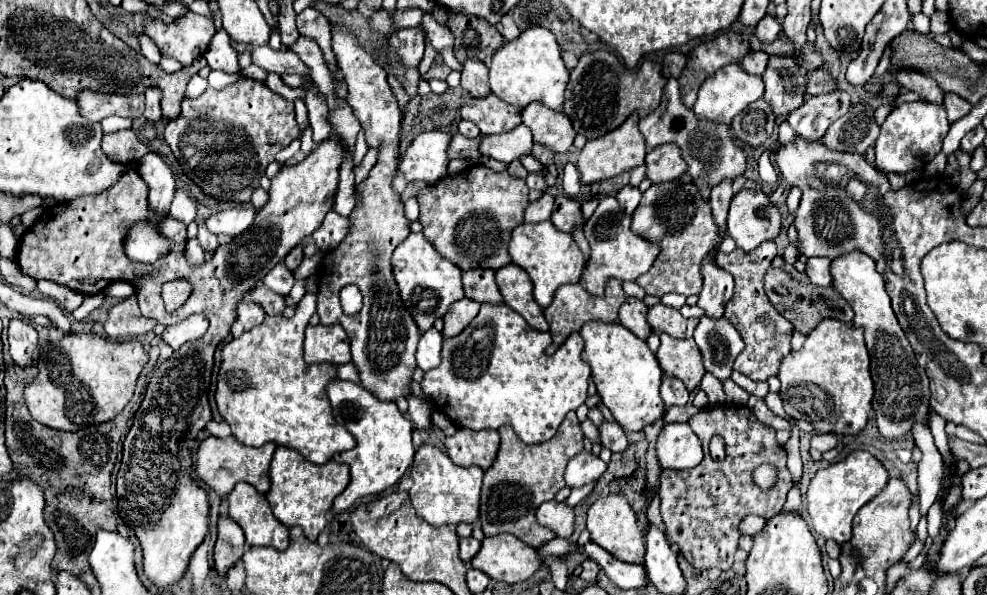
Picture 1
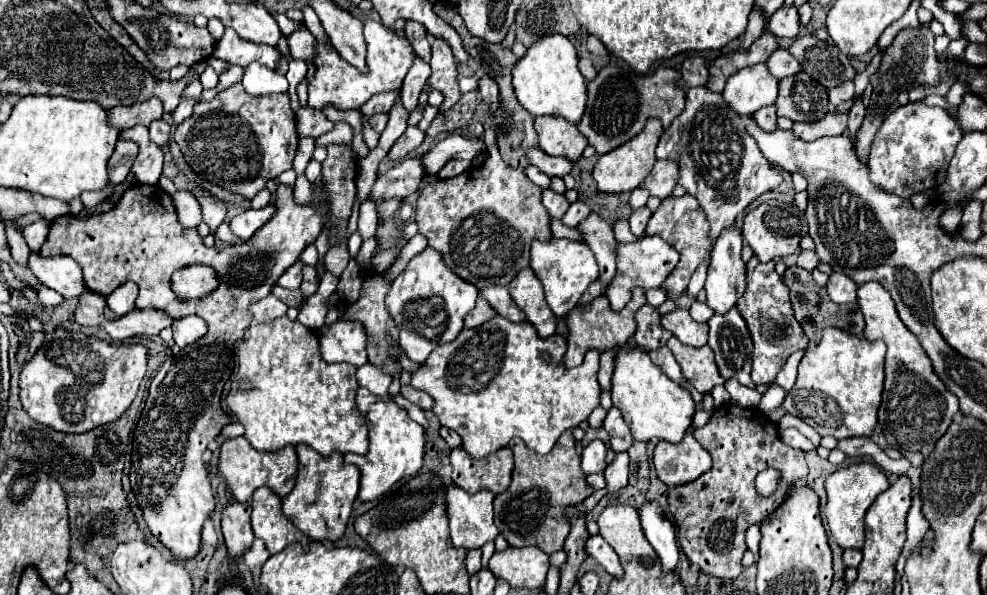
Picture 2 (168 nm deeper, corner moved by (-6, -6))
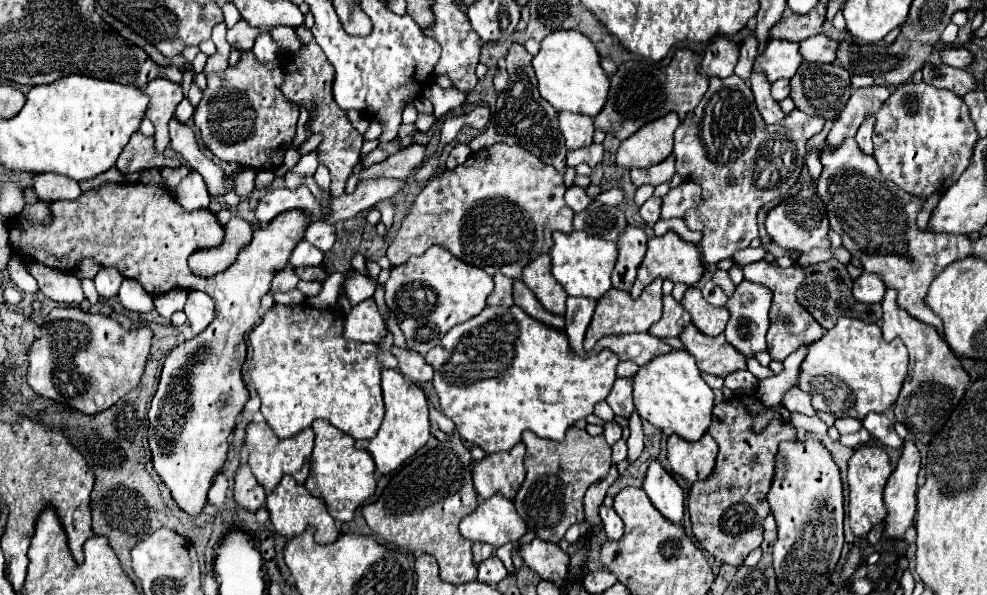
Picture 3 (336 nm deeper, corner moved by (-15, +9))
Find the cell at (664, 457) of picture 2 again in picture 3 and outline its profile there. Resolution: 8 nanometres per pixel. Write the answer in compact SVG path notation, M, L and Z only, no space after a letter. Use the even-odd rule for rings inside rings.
M673 434L667 440L667 458L671 470L683 480L687 480L689 484L707 480L715 468L717 442L707 434L703 436L703 440L691 444Z

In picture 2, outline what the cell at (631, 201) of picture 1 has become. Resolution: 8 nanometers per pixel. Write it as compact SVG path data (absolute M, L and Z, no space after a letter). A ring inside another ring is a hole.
M640 207L640 209L632 211L632 215L630 215L628 221L630 221L630 231L632 231L636 237L644 233L644 227L646 227L650 215L652 215L652 211L650 211L648 207Z

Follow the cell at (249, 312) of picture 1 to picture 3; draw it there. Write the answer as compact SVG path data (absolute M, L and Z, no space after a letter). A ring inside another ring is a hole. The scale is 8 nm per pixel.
M287 264L281 272L275 274L273 278L273 284L271 284L271 294L277 294L277 292L289 292L297 286L299 282L299 276L295 274L295 268L291 264Z

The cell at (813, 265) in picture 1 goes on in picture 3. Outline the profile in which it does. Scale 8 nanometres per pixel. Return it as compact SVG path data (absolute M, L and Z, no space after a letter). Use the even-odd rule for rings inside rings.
M863 272L855 282L853 282L853 296L857 302L863 304L881 304L885 296L885 284L881 282L879 276L871 276Z

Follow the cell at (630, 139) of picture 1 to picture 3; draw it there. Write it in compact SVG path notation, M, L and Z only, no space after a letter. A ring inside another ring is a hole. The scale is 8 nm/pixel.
M673 112L647 124L647 128L639 128L635 136L621 142L617 150L617 164L627 170L659 164L673 152L673 132L677 126L679 116Z

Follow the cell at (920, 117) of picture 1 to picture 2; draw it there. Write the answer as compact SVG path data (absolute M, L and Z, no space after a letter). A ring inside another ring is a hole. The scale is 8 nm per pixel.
M906 103L886 117L874 137L868 157L870 179L884 191L904 199L940 185L962 135L962 129L946 109L928 107L924 103Z

